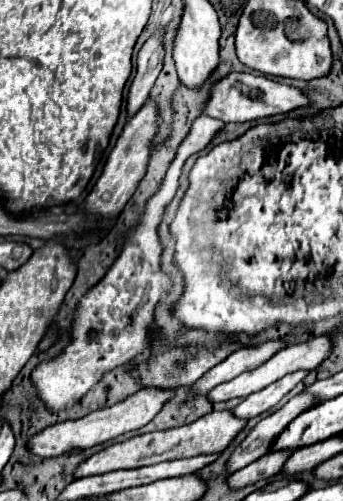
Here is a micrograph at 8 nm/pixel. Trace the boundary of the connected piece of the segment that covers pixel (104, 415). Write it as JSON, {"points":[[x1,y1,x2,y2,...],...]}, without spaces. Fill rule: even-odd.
{"points":[[154,387,140,389,134,395,128,395,124,401,120,401,112,407,98,409,98,411,92,411,90,415,84,415,80,419,62,421,62,423,56,423,56,425,50,425,50,427,38,431,34,437,30,437,26,447,30,453,38,455,40,459,48,459,48,457,60,457,72,449,88,449,88,447,94,447,98,443,106,443,122,433,136,431,136,429,144,427,146,423,150,423,160,413,164,403,174,399,174,395,176,395,174,389,154,389]]}

